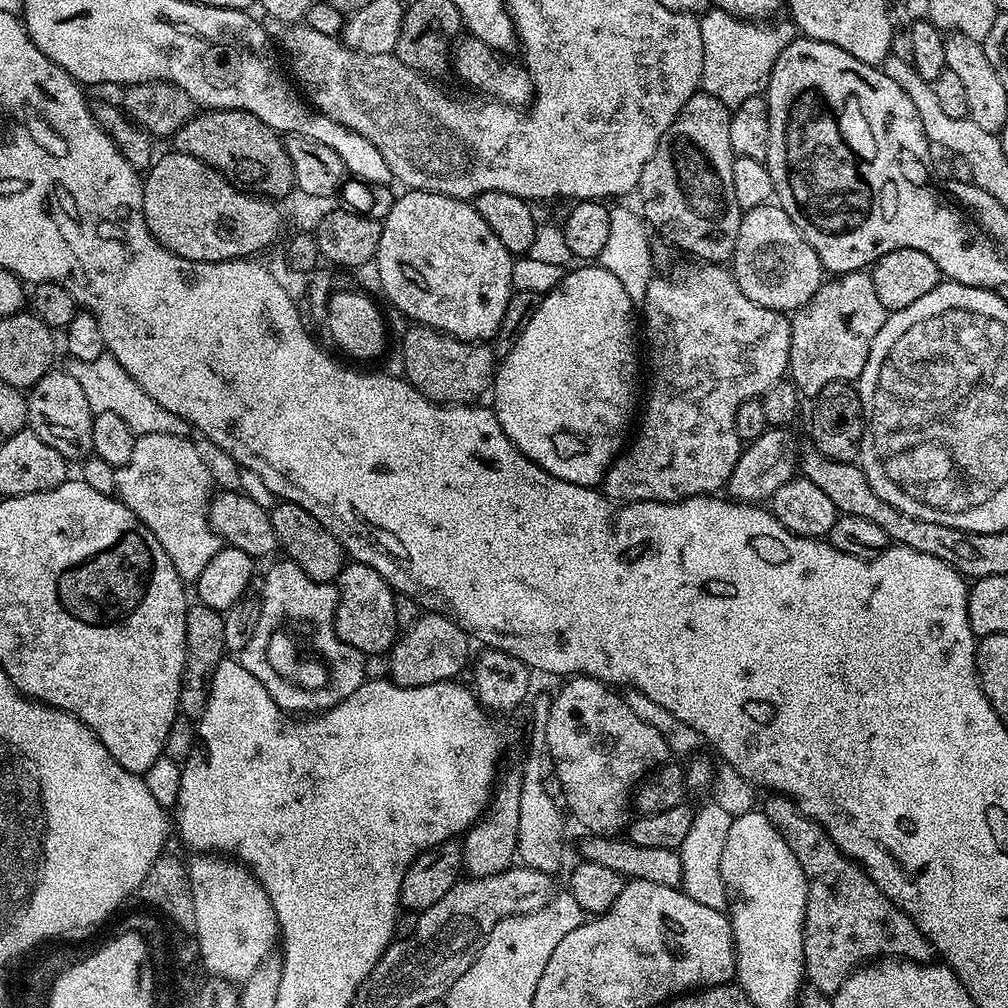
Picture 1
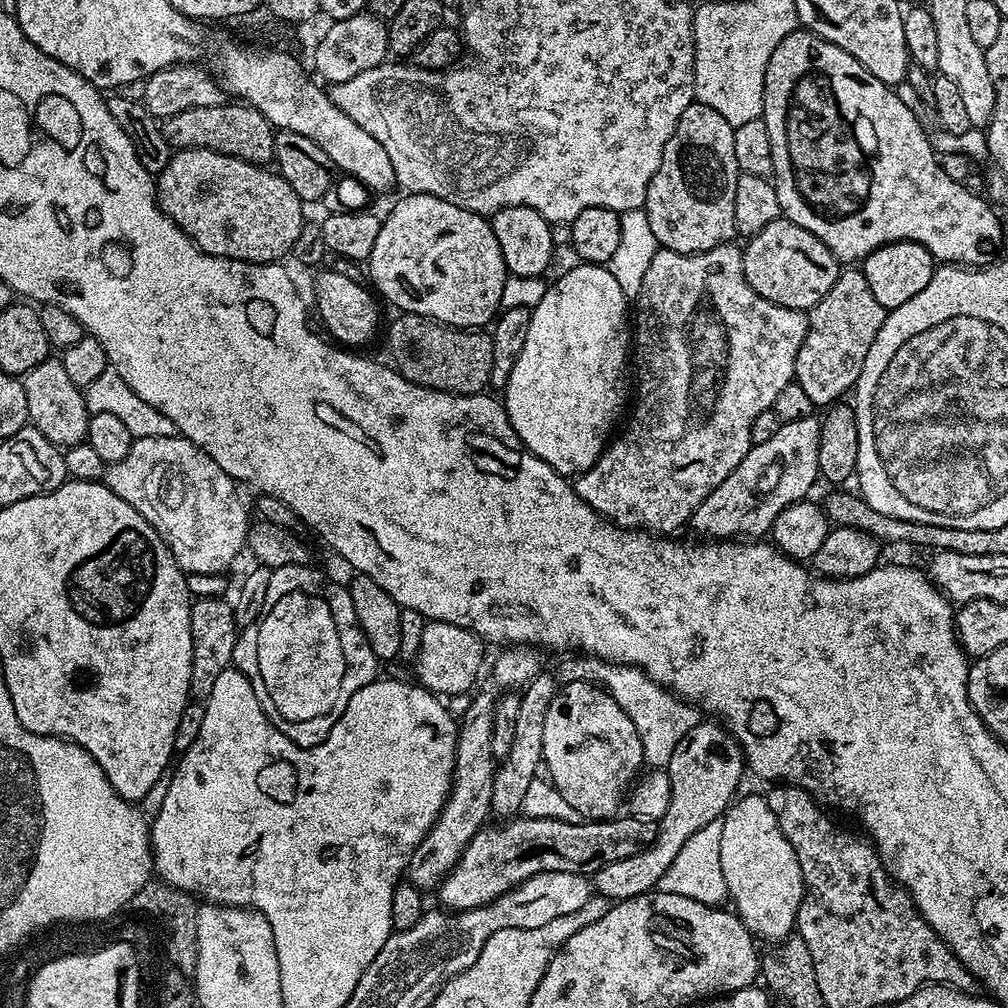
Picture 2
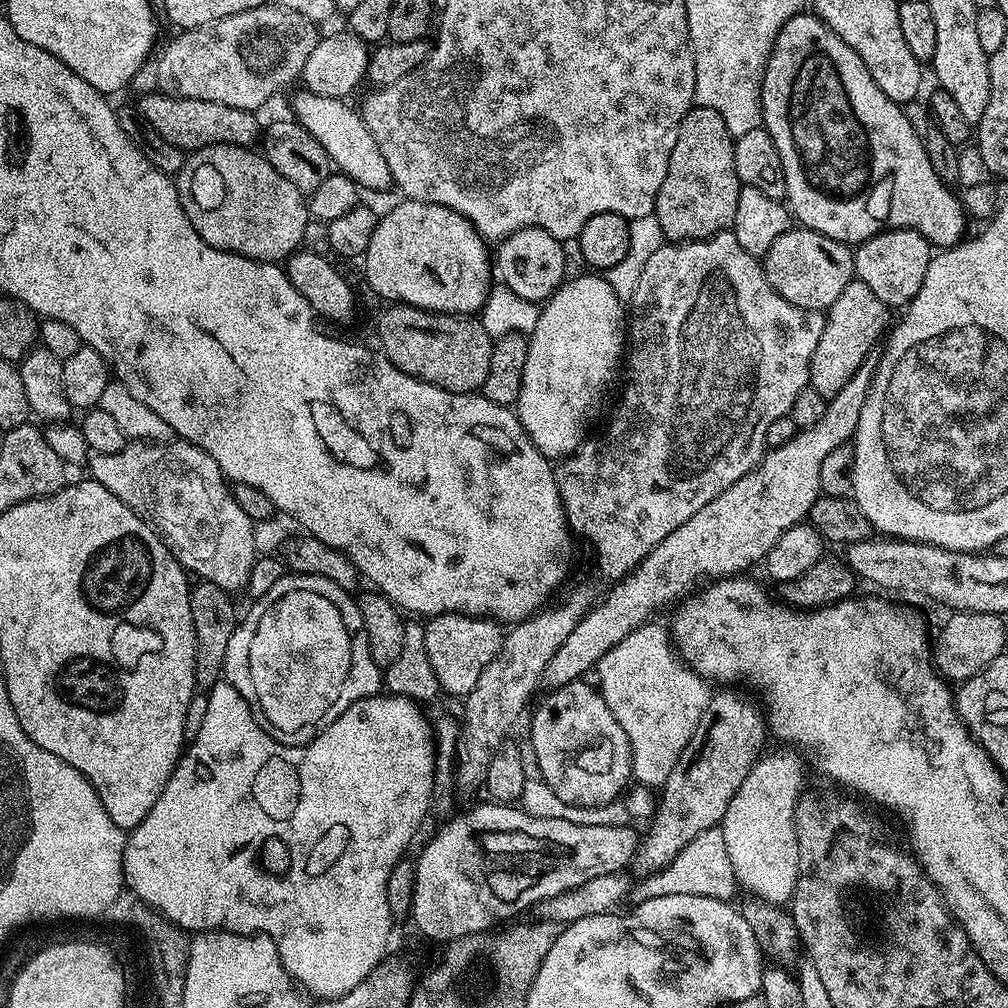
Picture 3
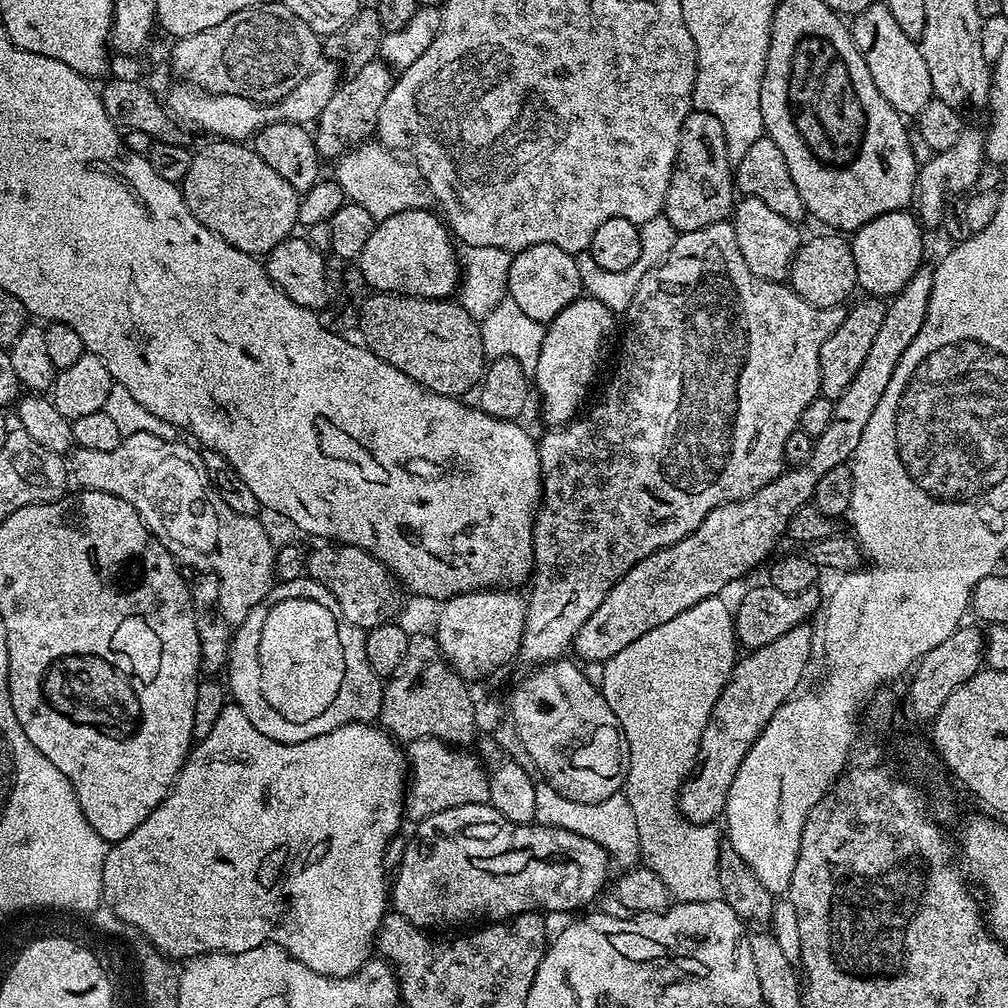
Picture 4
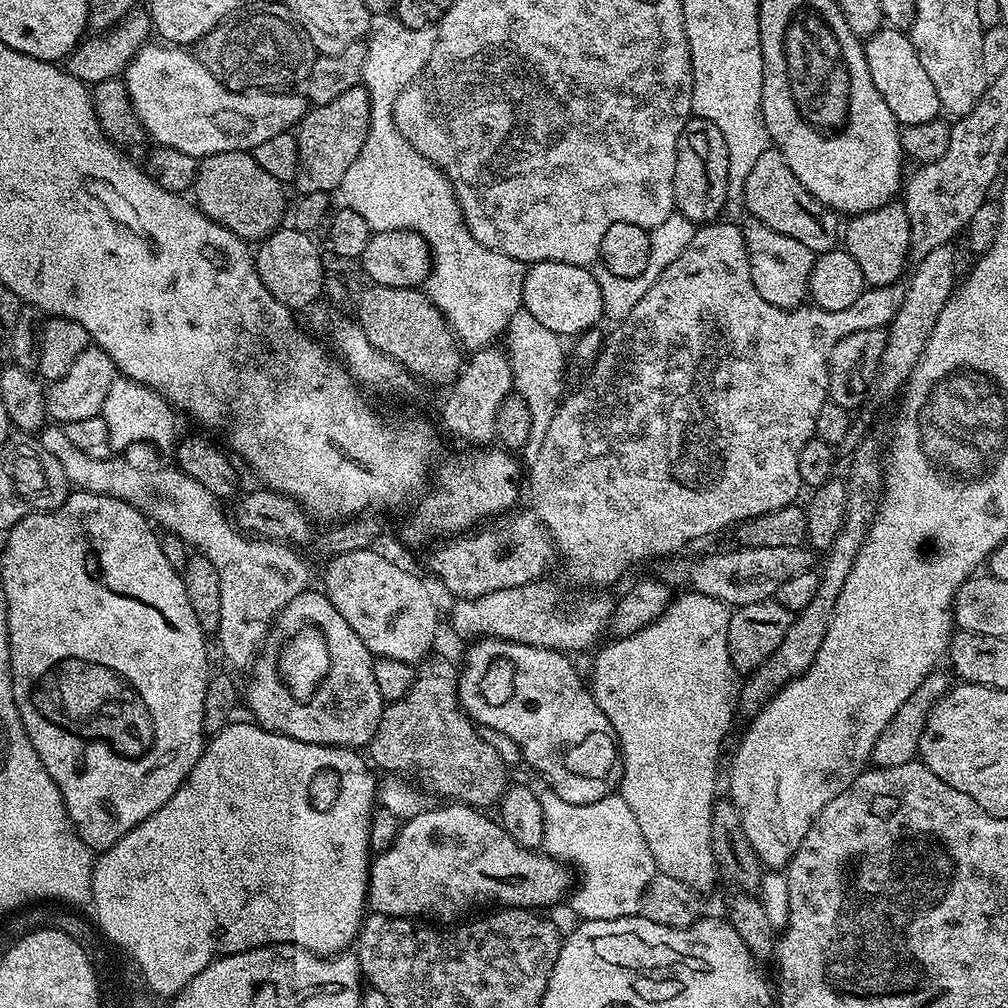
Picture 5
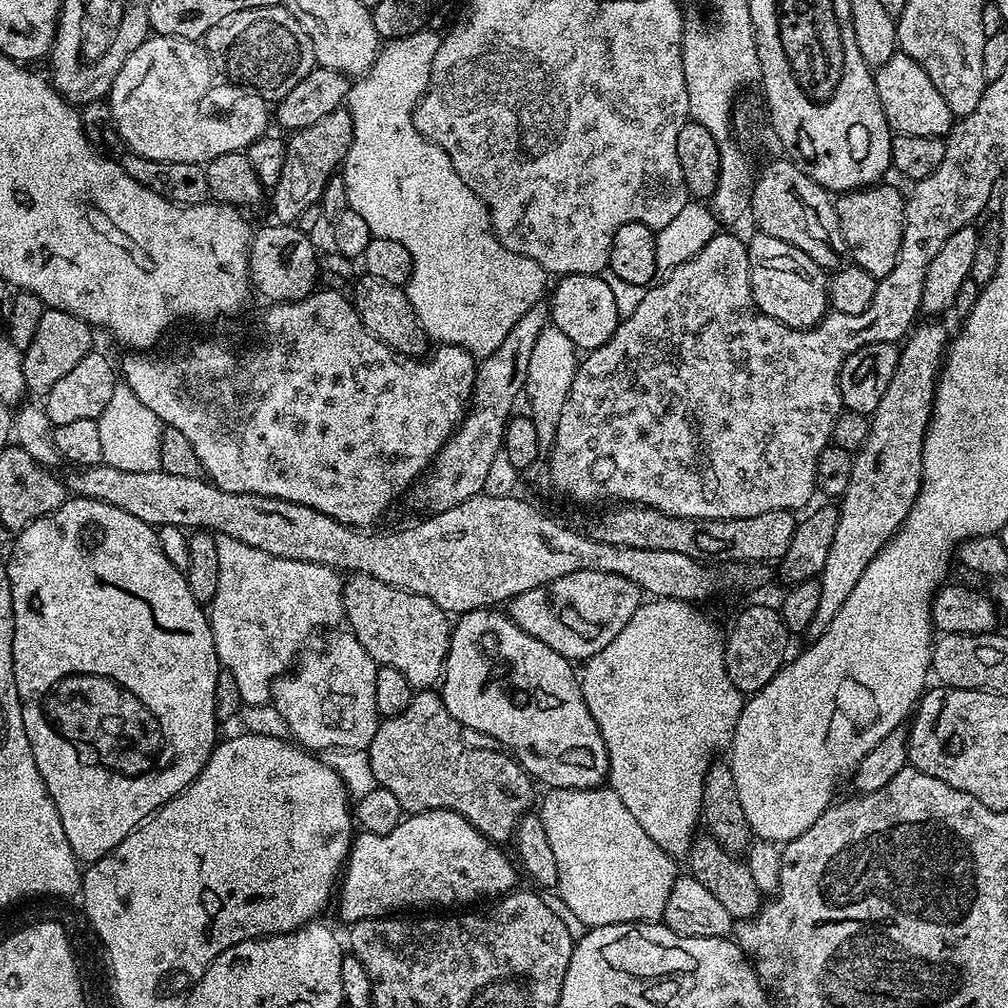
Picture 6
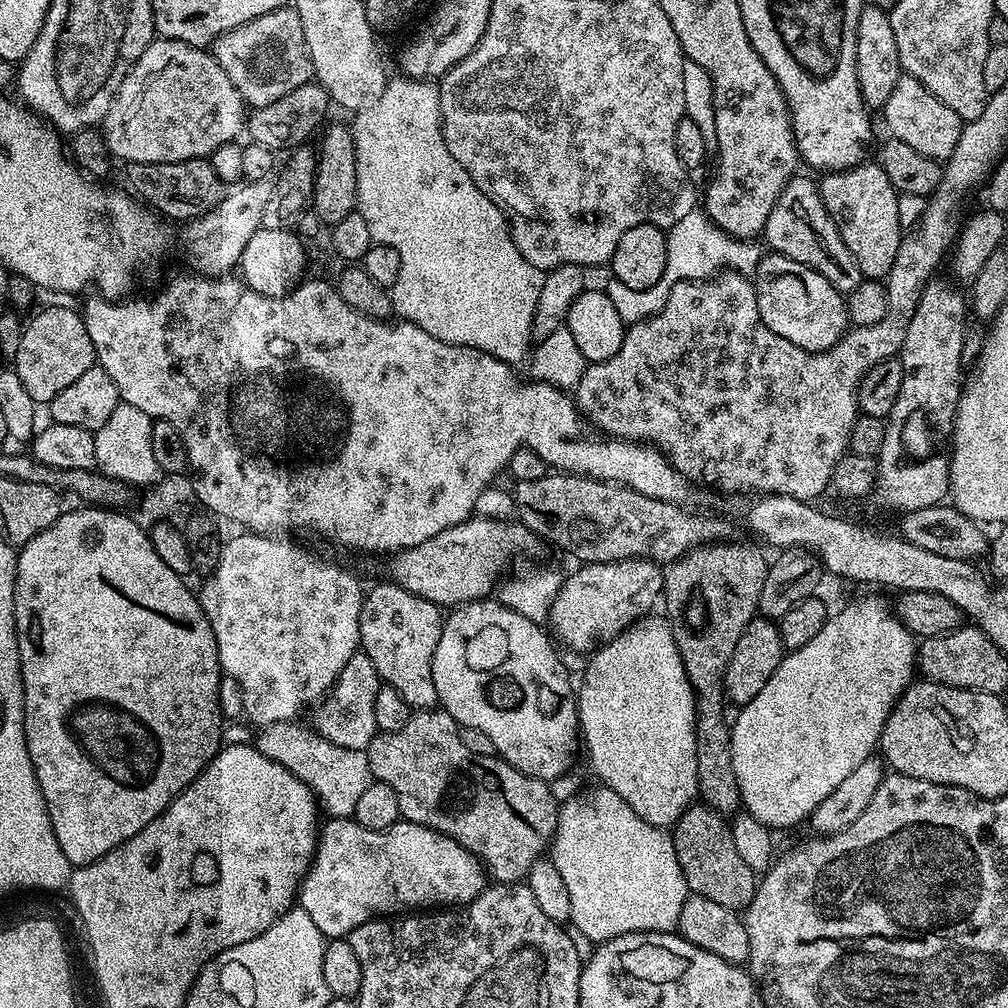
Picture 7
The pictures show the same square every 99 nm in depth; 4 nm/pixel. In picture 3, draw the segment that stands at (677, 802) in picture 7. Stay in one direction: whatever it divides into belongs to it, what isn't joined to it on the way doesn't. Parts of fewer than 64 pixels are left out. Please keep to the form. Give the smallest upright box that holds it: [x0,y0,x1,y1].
[594,622,738,901]

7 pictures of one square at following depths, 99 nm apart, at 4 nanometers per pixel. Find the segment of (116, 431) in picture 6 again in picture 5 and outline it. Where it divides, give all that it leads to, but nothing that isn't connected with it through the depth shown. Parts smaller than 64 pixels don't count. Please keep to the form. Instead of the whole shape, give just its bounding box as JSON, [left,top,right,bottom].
[100,375,177,450]

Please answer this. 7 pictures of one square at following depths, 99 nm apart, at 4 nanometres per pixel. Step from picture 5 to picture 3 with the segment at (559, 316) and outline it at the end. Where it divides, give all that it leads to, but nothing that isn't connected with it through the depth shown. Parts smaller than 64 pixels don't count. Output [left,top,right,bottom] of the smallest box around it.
[494,228,566,302]

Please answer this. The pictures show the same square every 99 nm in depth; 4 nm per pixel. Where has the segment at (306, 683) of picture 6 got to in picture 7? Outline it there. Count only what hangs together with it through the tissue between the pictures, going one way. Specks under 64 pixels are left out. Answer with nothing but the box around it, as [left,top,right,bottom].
[315,650,382,750]

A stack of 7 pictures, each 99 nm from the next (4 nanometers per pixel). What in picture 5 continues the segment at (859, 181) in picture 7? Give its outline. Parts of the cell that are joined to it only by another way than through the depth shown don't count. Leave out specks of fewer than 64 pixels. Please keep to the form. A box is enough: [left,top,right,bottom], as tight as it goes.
[842,203,910,288]

